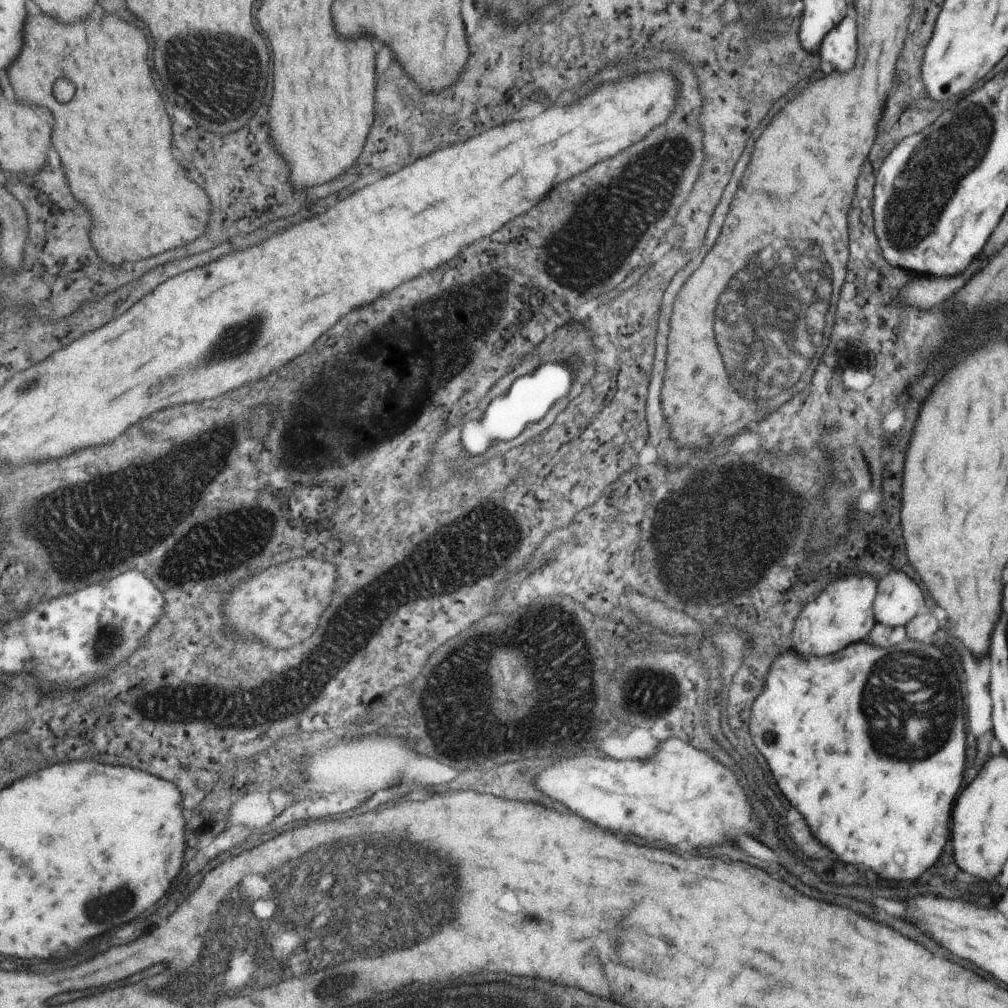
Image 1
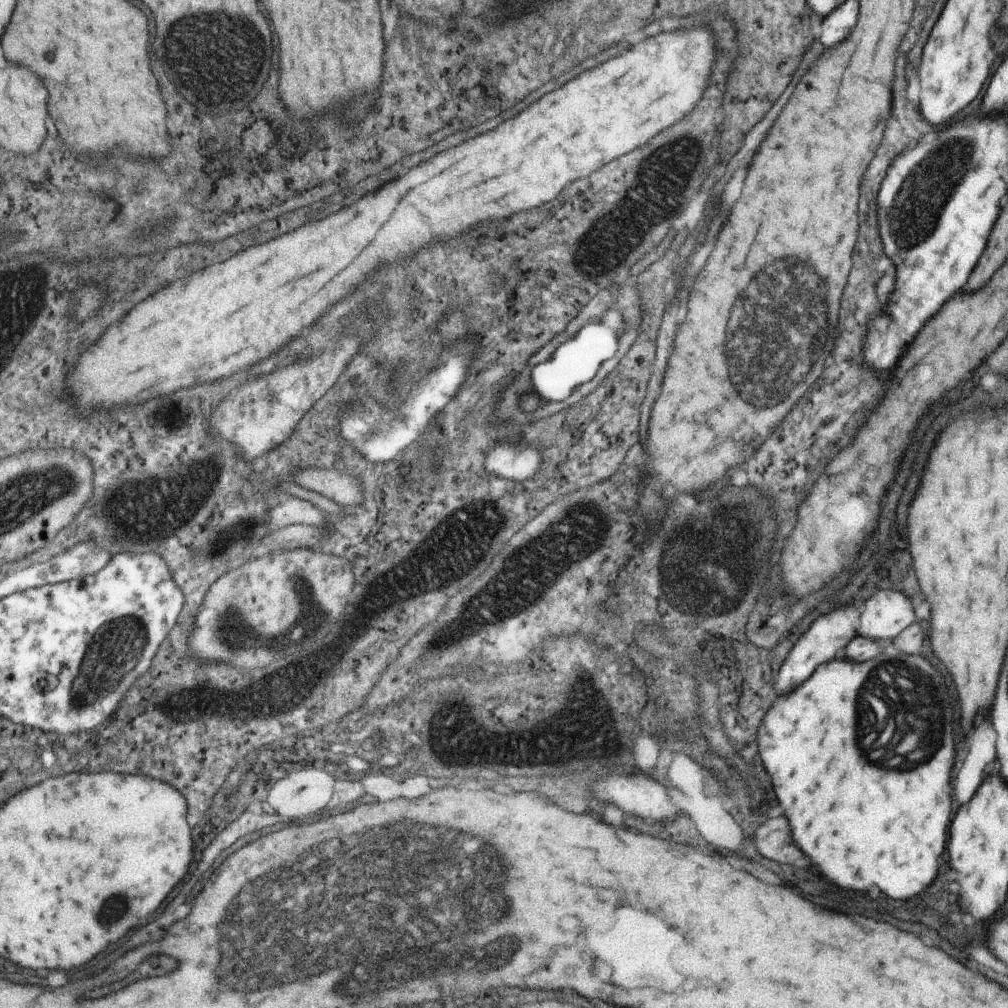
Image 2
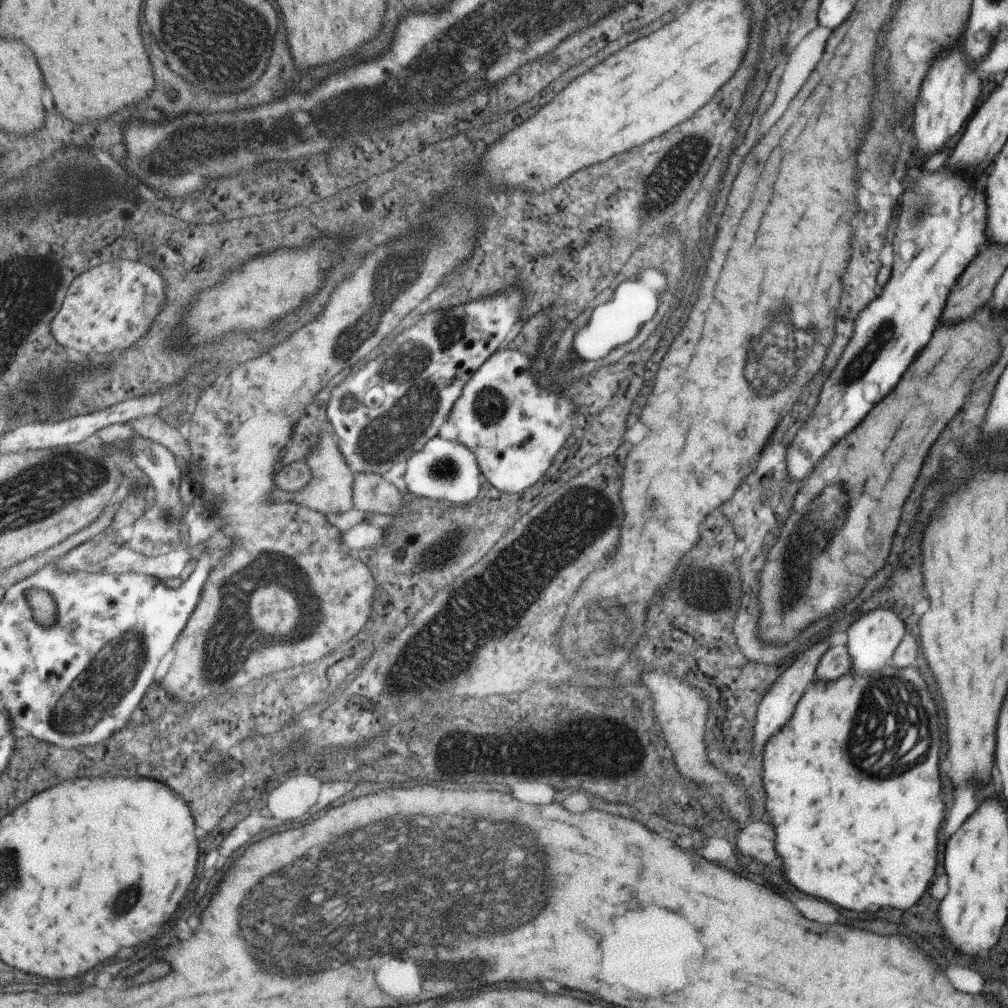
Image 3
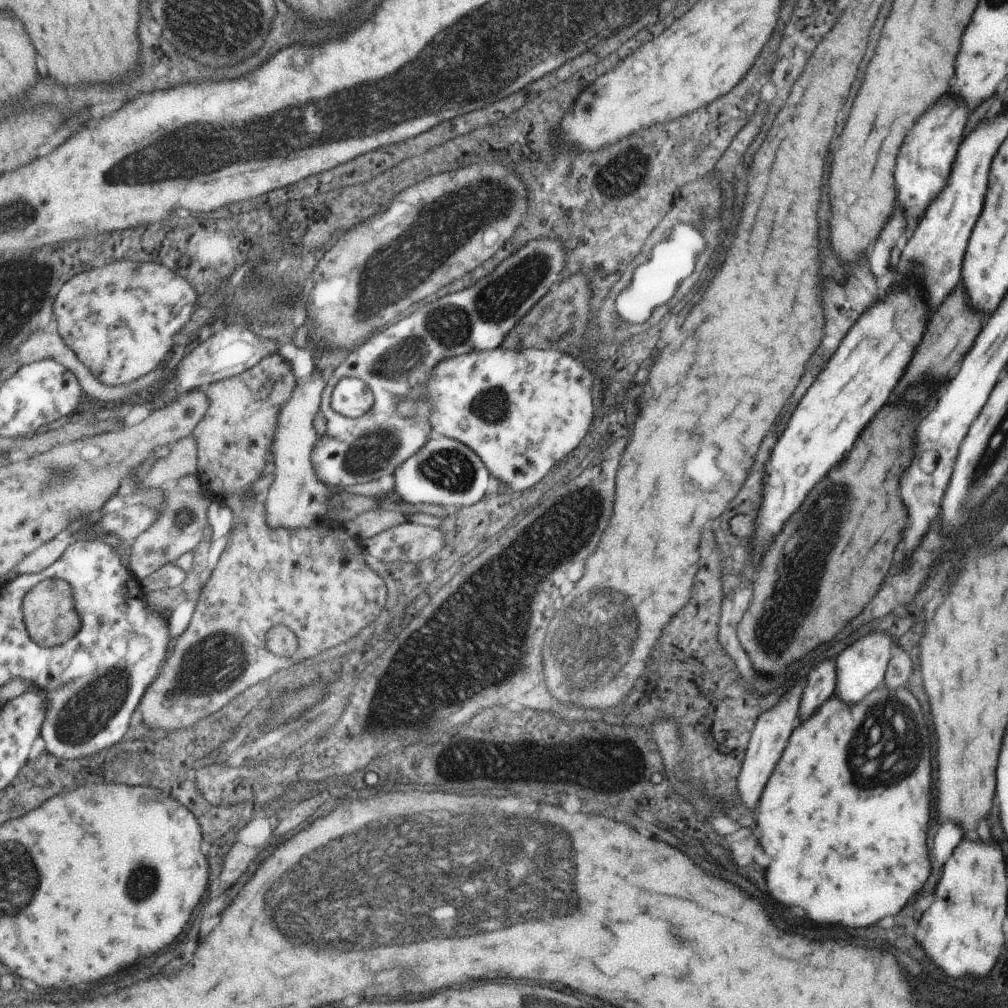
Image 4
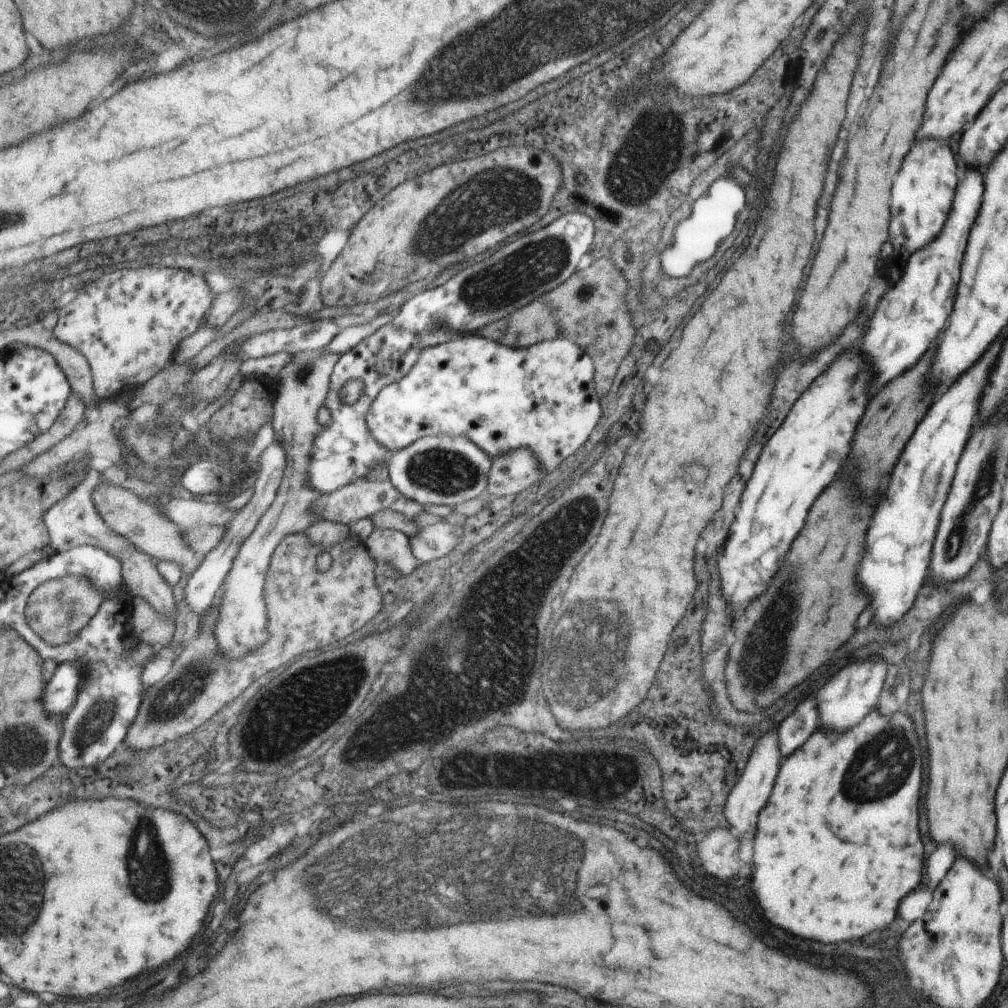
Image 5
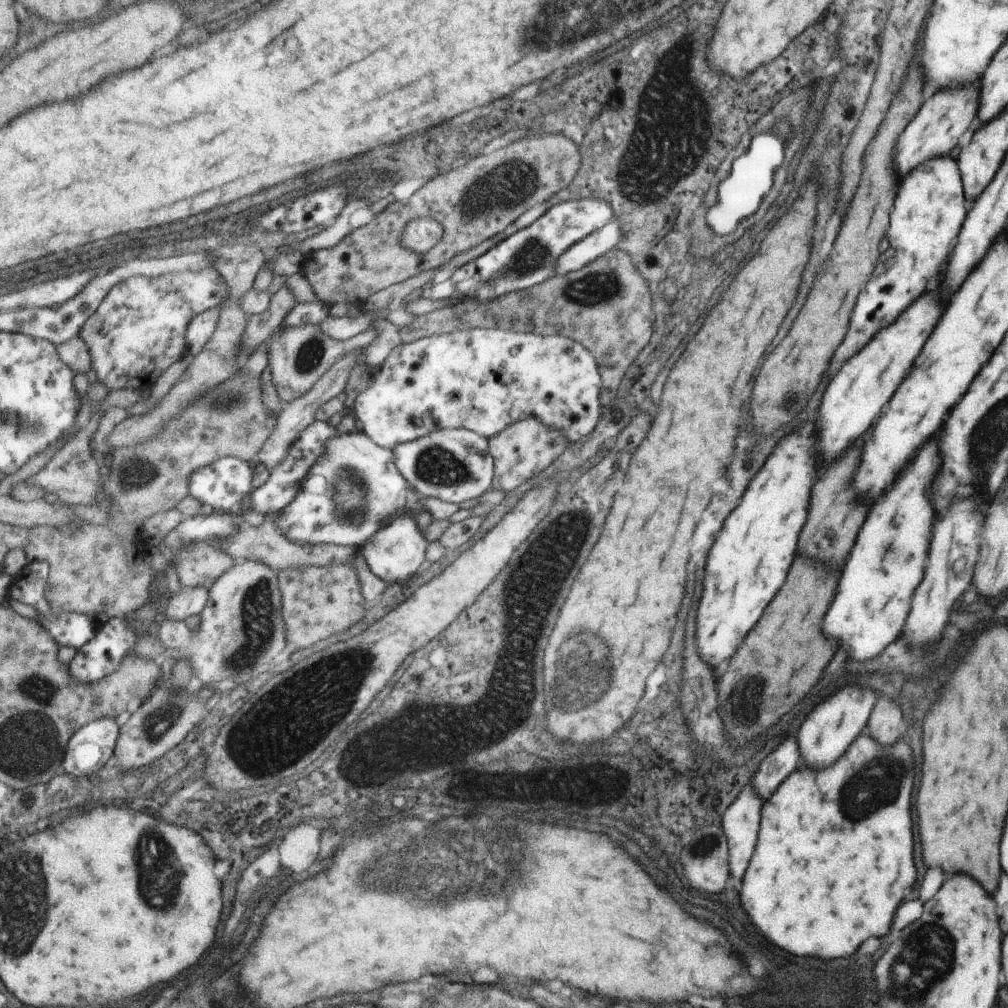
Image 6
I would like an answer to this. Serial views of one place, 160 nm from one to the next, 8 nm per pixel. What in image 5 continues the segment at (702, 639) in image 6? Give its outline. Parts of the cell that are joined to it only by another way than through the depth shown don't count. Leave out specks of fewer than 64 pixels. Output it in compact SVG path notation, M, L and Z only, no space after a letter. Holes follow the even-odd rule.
M965 168L965 178L961 180L961 188L957 188L957 204L953 204L953 216L949 216L949 228L945 228L929 248L913 252L913 260L909 260L909 268L905 268L905 280L901 280L897 288L889 288L889 296L885 296L885 300L881 300L881 308L873 312L869 332L865 332L865 340L861 344L861 354L869 358L875 372L869 394L875 394L885 382L913 366L943 330L959 282L959 266L967 234L979 210L983 194L981 178L983 174L977 168ZM857 350L841 352L841 360L829 364L829 368L811 382L811 388L807 388L807 392L803 392L791 406L781 428L765 442L755 462L753 474L749 478L749 488L745 488L745 492L741 494L735 520L723 544L725 548L719 550L717 554L717 568L721 578L720 590L730 606L730 616L736 616L747 604L763 594L771 574L781 566L781 558L787 552L791 540L801 530L809 506L821 494L821 490L835 478L839 466L845 462L851 450L851 438L855 426L865 412L865 404L869 398L867 396L869 382L871 382L869 366L857 356Z

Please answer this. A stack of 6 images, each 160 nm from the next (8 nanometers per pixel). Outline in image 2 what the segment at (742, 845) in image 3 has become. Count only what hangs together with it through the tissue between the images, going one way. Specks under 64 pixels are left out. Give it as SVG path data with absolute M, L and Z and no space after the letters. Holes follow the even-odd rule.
M783 816L767 820L753 832L755 832L757 852L763 854L765 858L775 860L779 864L795 864L797 860L803 860L803 854L799 852L799 848L795 848L789 836L787 820Z

